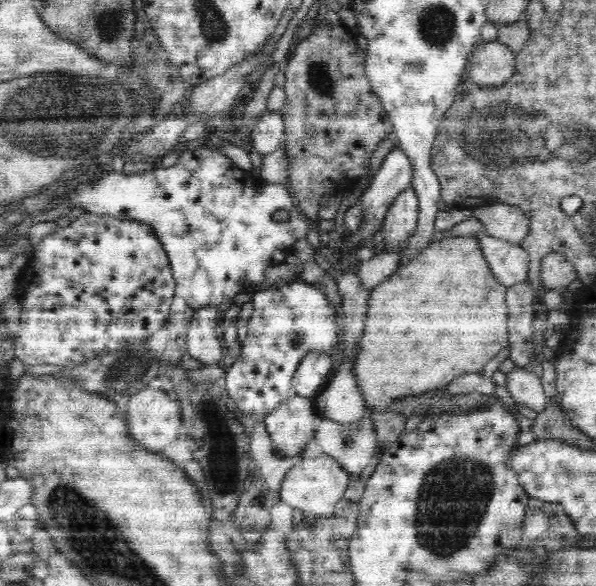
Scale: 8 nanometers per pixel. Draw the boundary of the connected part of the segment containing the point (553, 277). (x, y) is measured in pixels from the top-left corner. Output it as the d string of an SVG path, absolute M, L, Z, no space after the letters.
M551 252L543 258L540 269L540 282L543 290L566 287L578 277L576 268L564 260L558 252Z

